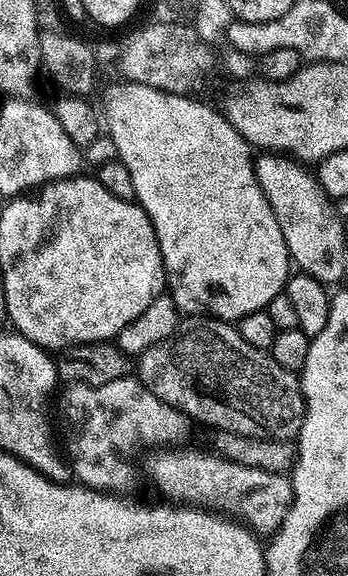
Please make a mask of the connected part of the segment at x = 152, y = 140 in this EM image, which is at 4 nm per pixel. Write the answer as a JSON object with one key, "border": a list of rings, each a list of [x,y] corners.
{"border":[[[119,82],[112,84],[104,92],[104,108],[102,104],[102,120],[106,125],[106,135],[114,138],[114,146],[119,160],[130,170],[130,179],[134,182],[135,203],[143,208],[154,226],[154,234],[158,238],[158,246],[164,263],[164,278],[167,295],[188,316],[211,316],[225,322],[238,322],[246,314],[263,313],[268,307],[273,294],[284,291],[290,275],[290,257],[286,238],[282,238],[282,229],[278,227],[278,218],[274,218],[274,210],[270,210],[270,202],[266,202],[266,194],[256,181],[256,165],[254,163],[253,149],[244,141],[242,134],[234,130],[234,126],[219,111],[216,112],[208,104],[200,100],[192,100],[191,95],[180,96],[177,92],[163,92],[161,88]]]}

